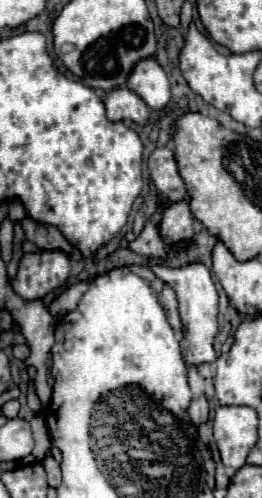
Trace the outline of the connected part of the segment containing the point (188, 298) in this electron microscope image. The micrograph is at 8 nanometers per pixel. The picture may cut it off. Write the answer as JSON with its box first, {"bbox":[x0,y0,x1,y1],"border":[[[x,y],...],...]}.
{"bbox":[152,262,218,366],"border":[[[190,262],[182,268],[168,268],[168,266],[152,266],[152,272],[166,282],[168,286],[172,286],[172,290],[178,296],[178,304],[180,304],[180,318],[182,318],[182,330],[184,336],[190,344],[190,352],[186,354],[186,362],[192,366],[198,366],[202,362],[214,362],[216,354],[212,348],[214,336],[218,334],[218,322],[216,322],[216,314],[218,314],[218,292],[216,286],[212,282],[212,274],[210,270],[202,264],[202,262]]]}

